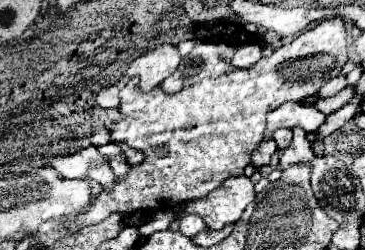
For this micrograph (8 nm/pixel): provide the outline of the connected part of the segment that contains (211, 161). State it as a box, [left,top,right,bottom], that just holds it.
[66,17,348,229]

